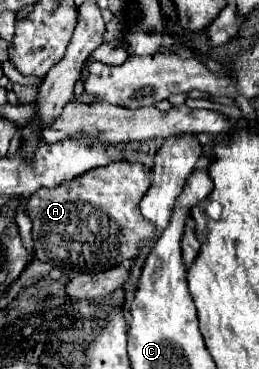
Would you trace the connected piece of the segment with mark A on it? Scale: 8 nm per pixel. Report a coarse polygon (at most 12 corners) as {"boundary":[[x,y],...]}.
{"boundary":[[114,161],[24,203],[36,259],[98,273],[154,229],[142,163]]}

